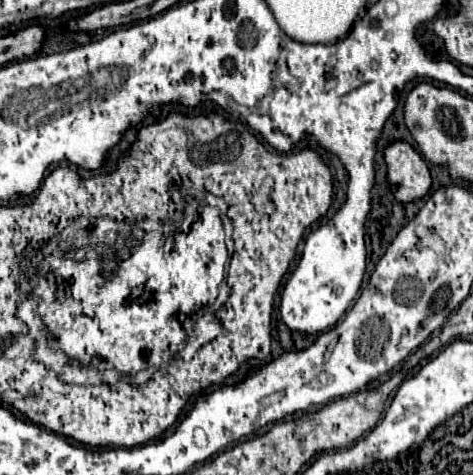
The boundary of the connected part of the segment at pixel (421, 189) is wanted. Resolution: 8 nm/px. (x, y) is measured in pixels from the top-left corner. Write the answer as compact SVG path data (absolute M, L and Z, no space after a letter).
M395 140L387 144L383 158L387 164L387 186L399 202L413 202L429 192L429 168L409 142Z

